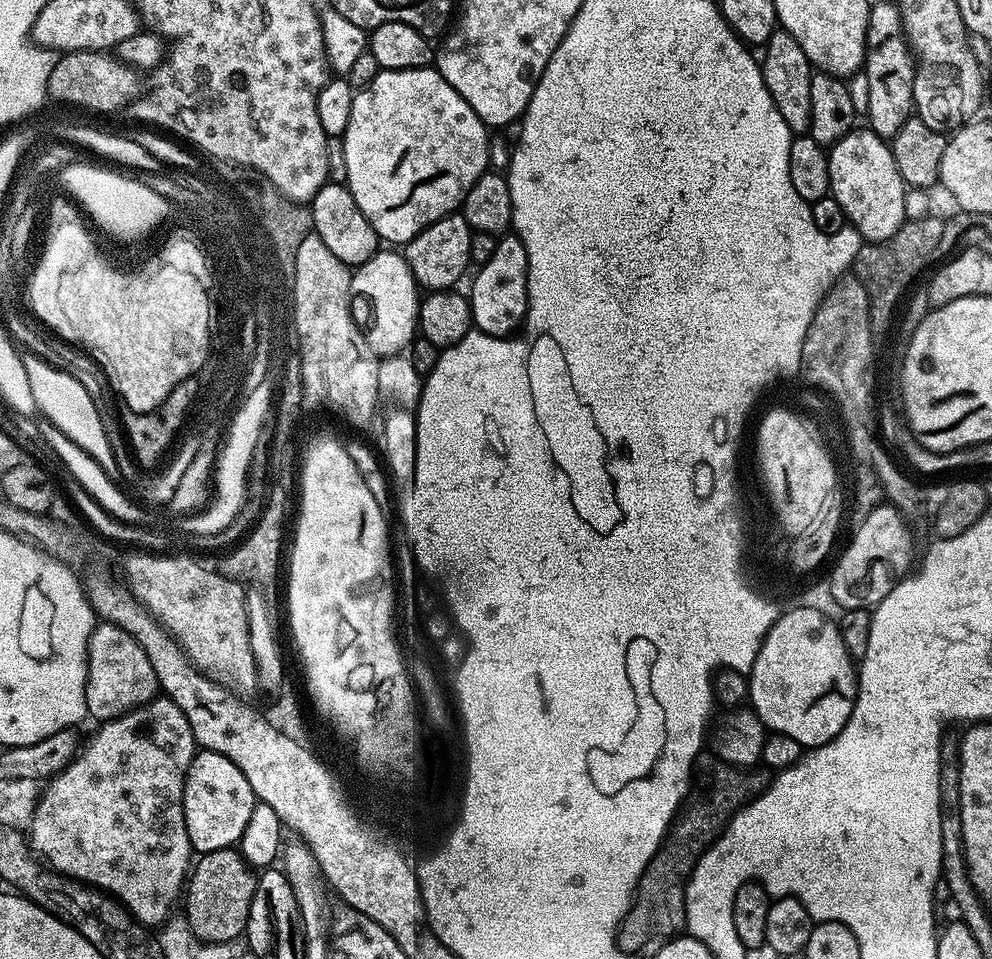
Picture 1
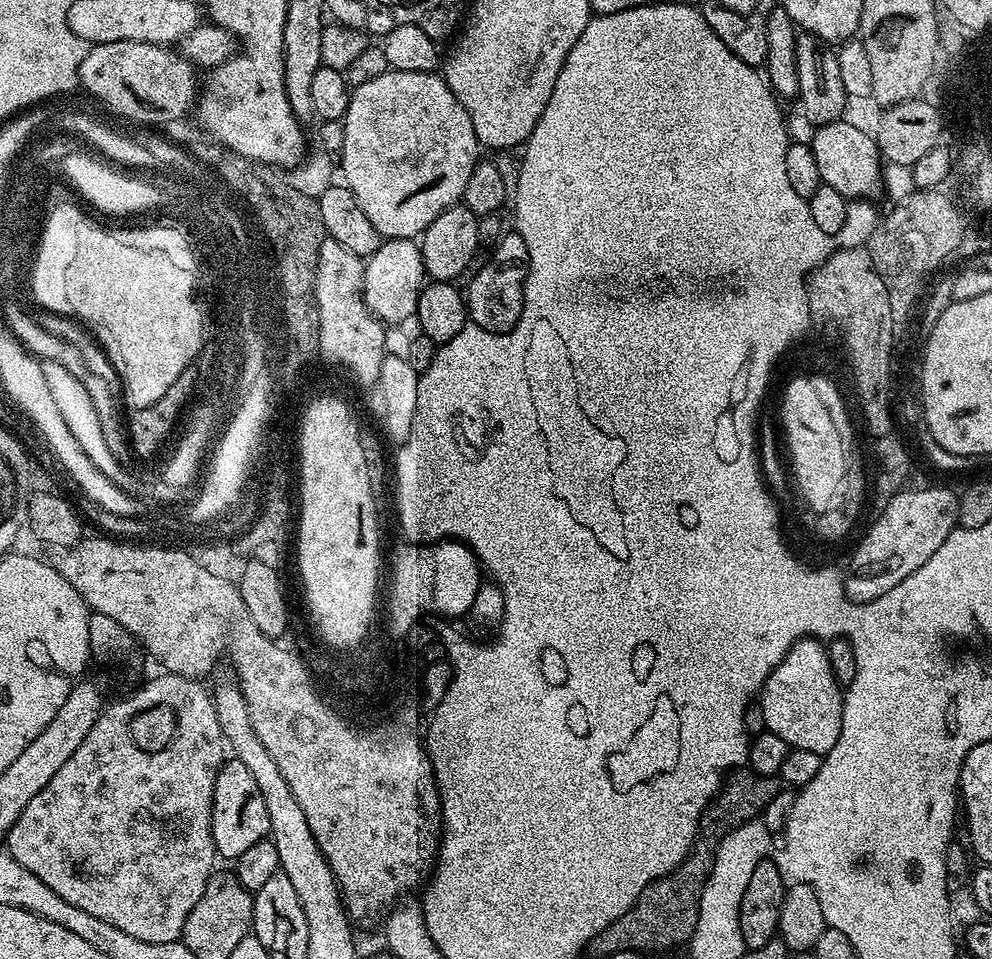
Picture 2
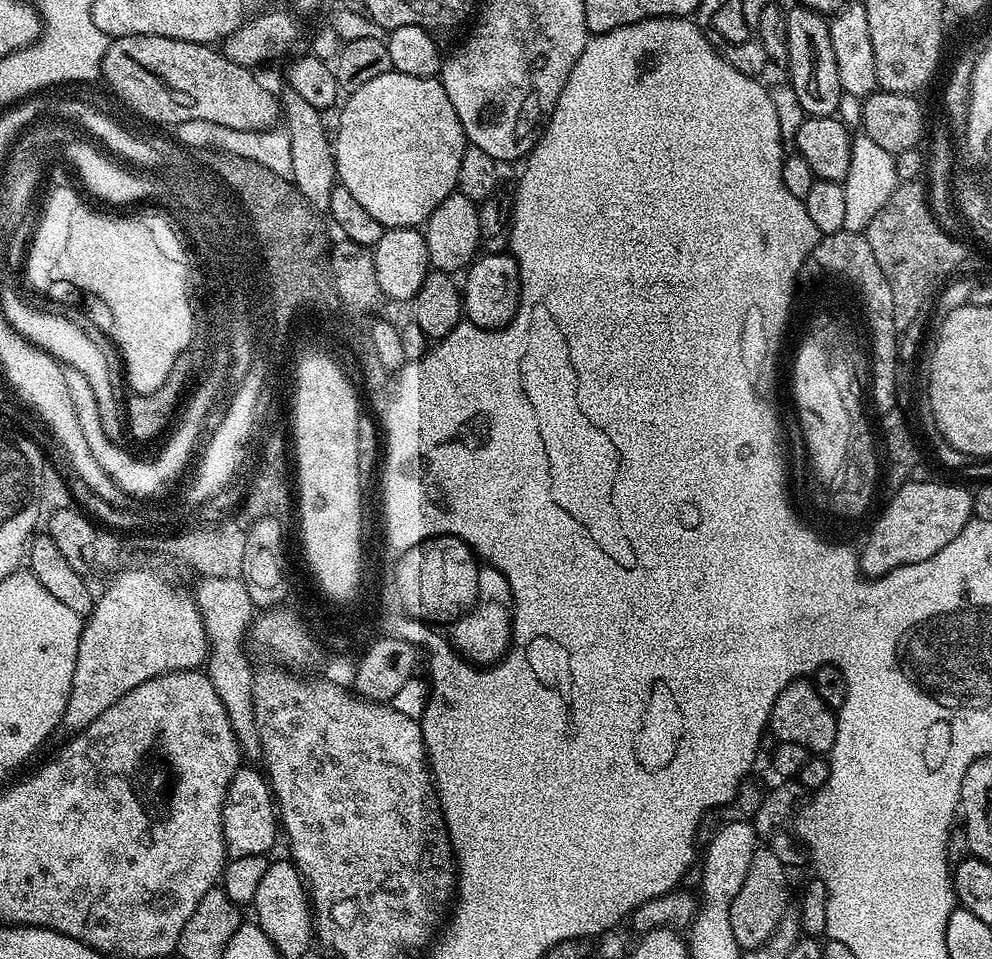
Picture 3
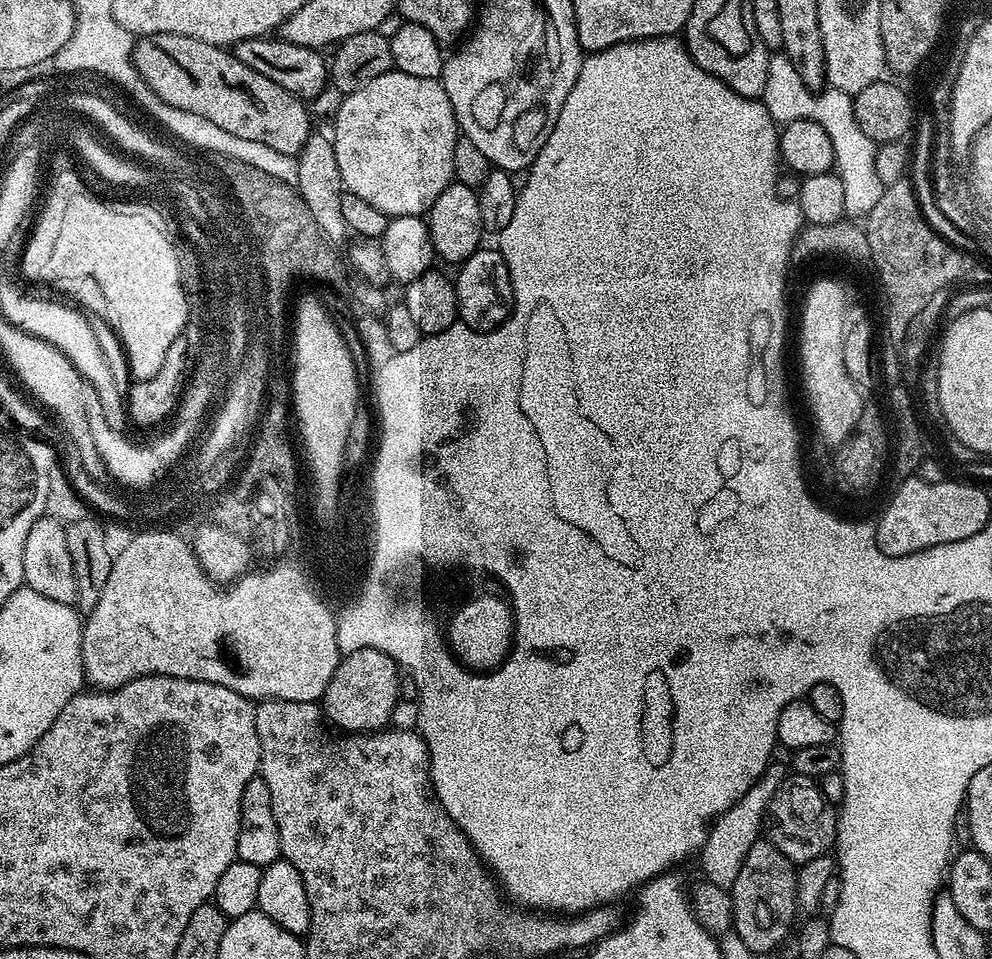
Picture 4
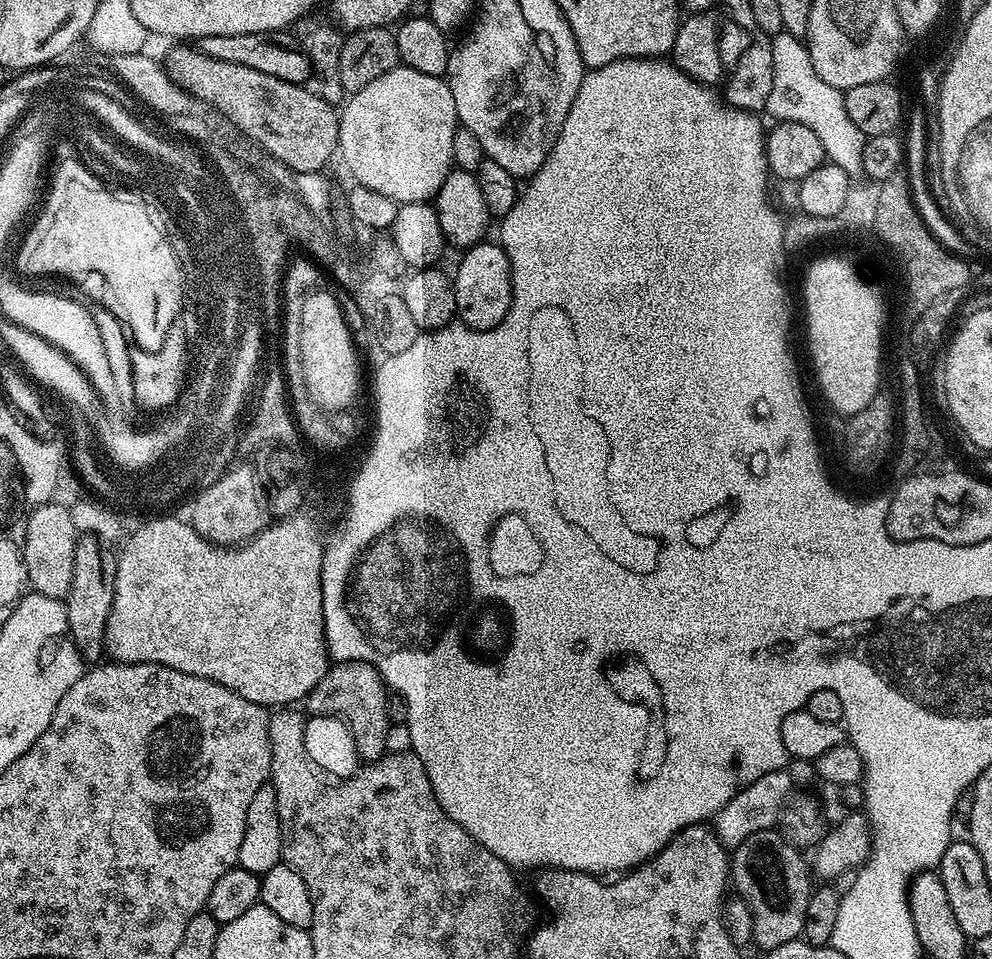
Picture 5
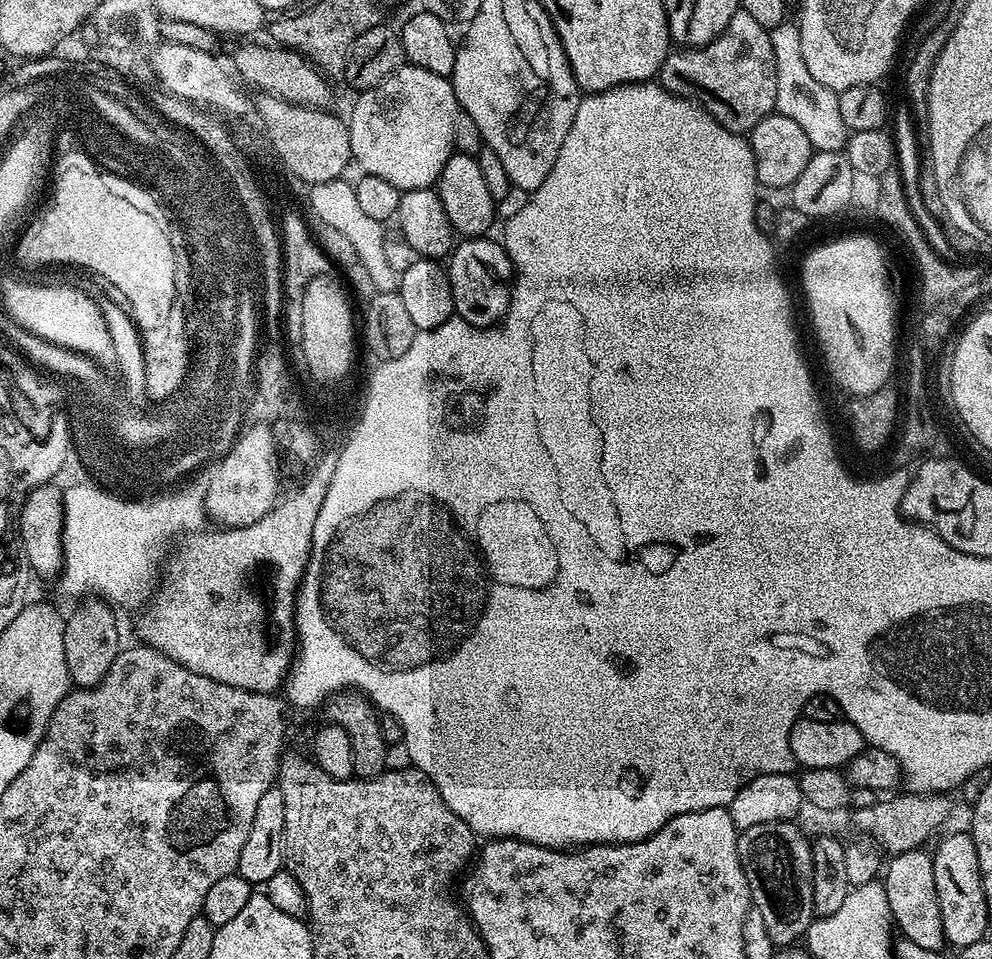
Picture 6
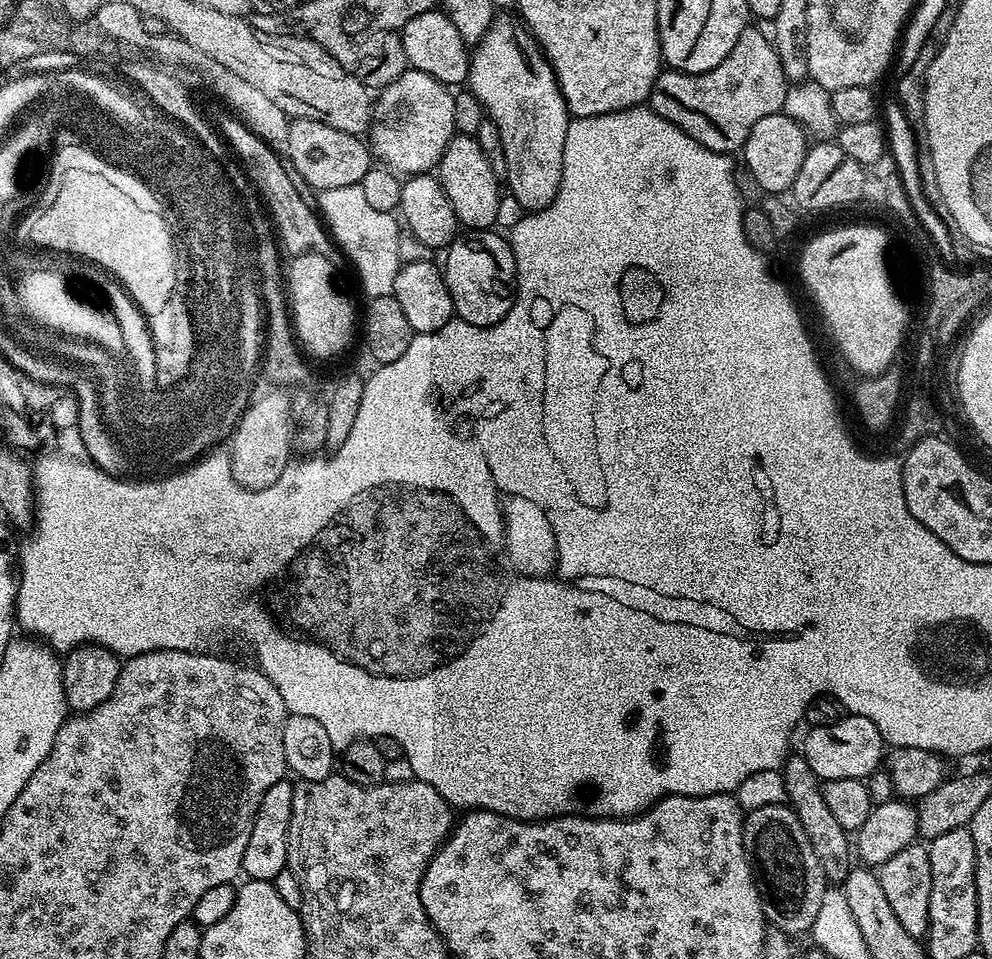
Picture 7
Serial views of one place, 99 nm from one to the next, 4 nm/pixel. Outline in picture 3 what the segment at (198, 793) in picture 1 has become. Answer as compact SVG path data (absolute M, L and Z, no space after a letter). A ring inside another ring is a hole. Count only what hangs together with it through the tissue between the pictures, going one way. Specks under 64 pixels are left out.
M242 766L228 787L224 803L224 842L229 857L263 856L271 853L276 836L278 840L278 813L272 789L268 787L267 775L256 768Z

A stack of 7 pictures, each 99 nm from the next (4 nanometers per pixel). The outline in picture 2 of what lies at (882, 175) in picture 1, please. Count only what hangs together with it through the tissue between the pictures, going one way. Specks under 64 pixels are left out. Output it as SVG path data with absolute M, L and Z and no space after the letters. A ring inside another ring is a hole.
M848 118L821 124L810 137L814 162L818 162L818 174L823 183L834 186L838 194L849 198L868 198L882 184L882 157L876 137L871 131L863 132Z

